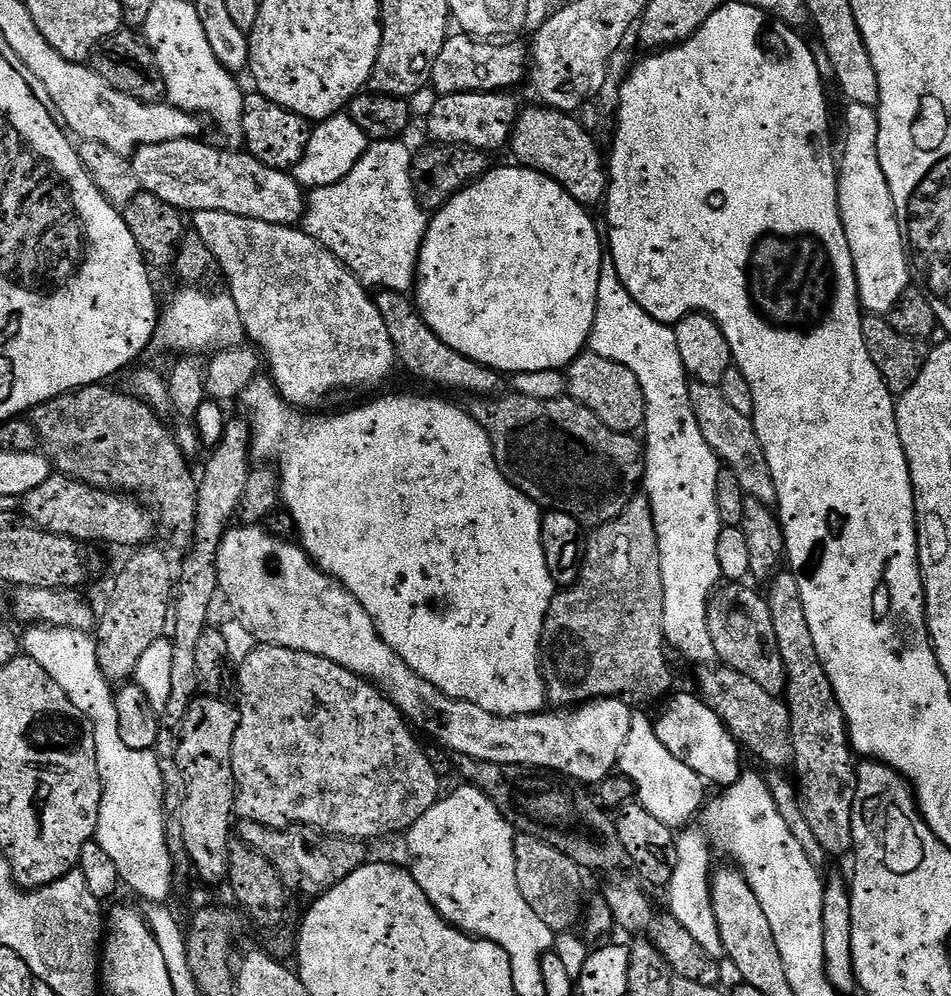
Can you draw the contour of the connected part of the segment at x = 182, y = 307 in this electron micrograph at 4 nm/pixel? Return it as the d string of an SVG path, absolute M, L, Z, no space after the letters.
M188 286L180 292L168 305L163 305L162 315L156 325L156 332L152 336L151 347L158 351L180 352L176 354L204 354L207 348L223 350L225 348L238 348L245 343L244 327L238 314L238 306L234 306L234 298L224 290L217 296L211 296L211 291L201 290L196 286Z

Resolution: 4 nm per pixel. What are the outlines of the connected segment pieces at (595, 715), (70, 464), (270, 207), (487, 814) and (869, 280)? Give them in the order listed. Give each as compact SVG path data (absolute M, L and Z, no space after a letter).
M263 526L236 527L229 527L218 550L219 591L228 599L234 619L260 644L302 650L363 676L387 696L409 725L425 728L437 745L456 756L549 768L585 786L599 785L613 775L632 725L633 709L623 699L594 700L571 710L545 710L534 716L499 716L450 698L414 674L382 642L362 602L342 582L323 572L299 543L272 536Z
M107 383L91 384L85 388L75 388L72 392L67 392L61 396L55 396L52 400L48 400L45 404L40 404L37 408L32 409L30 419L36 428L36 432L40 435L40 448L43 455L52 461L53 469L61 476L69 476L72 480L77 480L83 484L89 484L92 488L102 488L105 492L122 492L131 494L140 501L141 504L147 506L154 513L159 527L164 528L172 535L172 544L176 548L191 549L192 542L196 538L196 515L198 514L198 476L192 473L189 457L185 456L184 451L178 446L173 429L167 428L160 421L161 413L152 405L146 403L145 400L138 399L131 391L119 392L116 388L108 388Z
M193 138L147 144L133 152L130 159L141 189L170 202L184 214L222 210L271 224L296 226L303 221L306 192L291 171L266 166L246 150L227 152L202 141Z
M463 786L456 788L452 793L441 795L418 822L408 829L408 860L412 877L422 886L426 898L438 910L442 919L449 924L468 933L470 936L479 936L481 940L489 940L502 950L512 960L512 974L523 977L524 968L539 969L544 963L544 956L550 950L548 937L550 931L532 915L530 906L522 898L520 889L515 882L515 840L512 821L500 813L498 806L480 788Z
M848 104L845 109L848 137L844 140L844 153L838 156L840 217L854 258L861 309L868 314L887 314L910 287L908 250L896 221L894 198L878 158L880 118L877 109L861 104Z

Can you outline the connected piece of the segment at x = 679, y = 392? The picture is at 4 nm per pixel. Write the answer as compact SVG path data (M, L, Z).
M611 254L605 255L600 267L590 351L602 358L610 358L610 362L618 362L626 366L626 370L630 370L630 374L638 378L638 386L642 386L642 394L646 398L646 418L642 429L642 436L646 441L642 484L645 489L648 487L646 495L654 514L654 526L660 551L662 586L664 587L665 641L671 647L673 644L686 659L693 660L696 666L715 665L717 663L716 651L708 629L708 602L722 580L718 566L718 534L722 525L716 501L716 483L722 461L716 451L706 442L706 438L702 438L698 418L694 418L694 410L690 402L690 377L688 371L682 366L682 354L678 354L675 327L650 318L650 314L646 314L646 310L642 310L642 306L634 302L634 298L618 278L618 270L614 266L614 258Z

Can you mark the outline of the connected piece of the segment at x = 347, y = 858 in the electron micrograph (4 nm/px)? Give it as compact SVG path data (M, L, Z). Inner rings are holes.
M240 820L238 838L257 856L266 858L266 862L270 862L274 870L278 870L284 880L285 889L293 893L301 892L307 898L329 892L334 886L338 886L338 882L350 878L350 874L354 874L354 870L358 870L366 862L365 845L361 841L321 834L315 828L271 828L262 826L262 822Z

